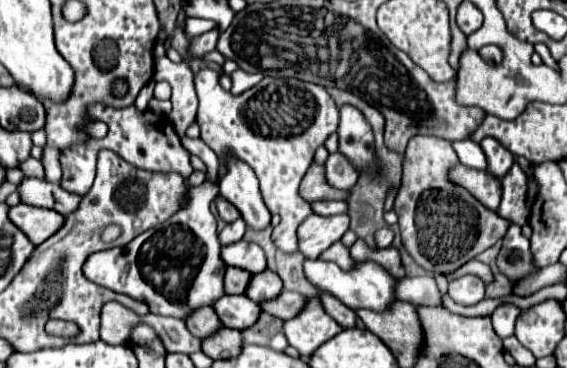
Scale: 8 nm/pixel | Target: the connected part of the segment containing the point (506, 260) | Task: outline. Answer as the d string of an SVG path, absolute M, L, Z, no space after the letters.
M510 225L502 237L502 249L498 255L498 269L510 279L518 281L520 277L536 271L532 265L530 241L520 233L518 225Z

